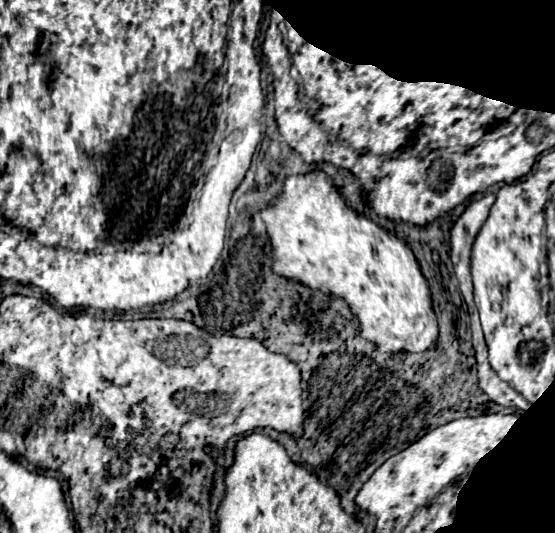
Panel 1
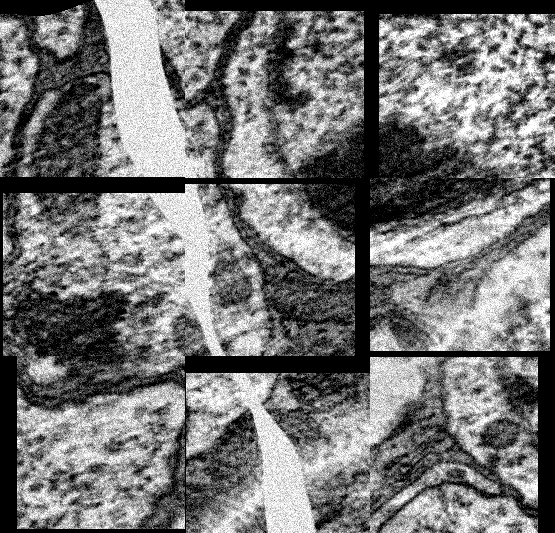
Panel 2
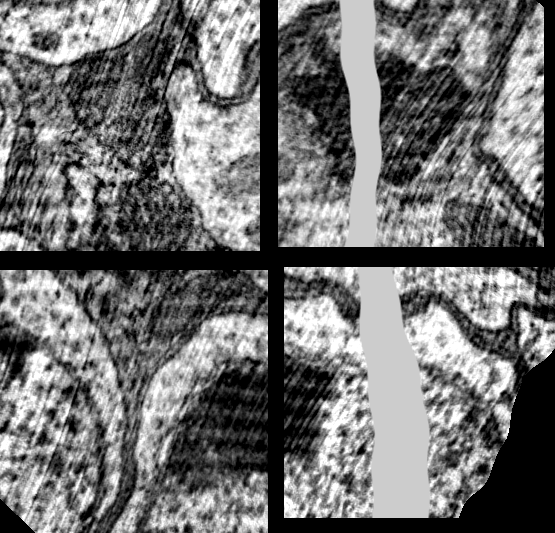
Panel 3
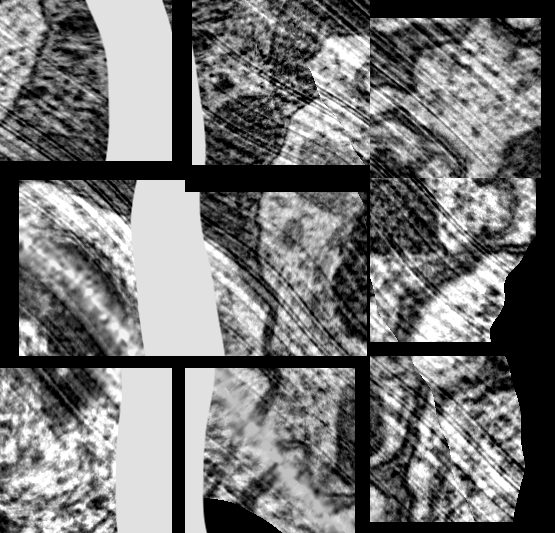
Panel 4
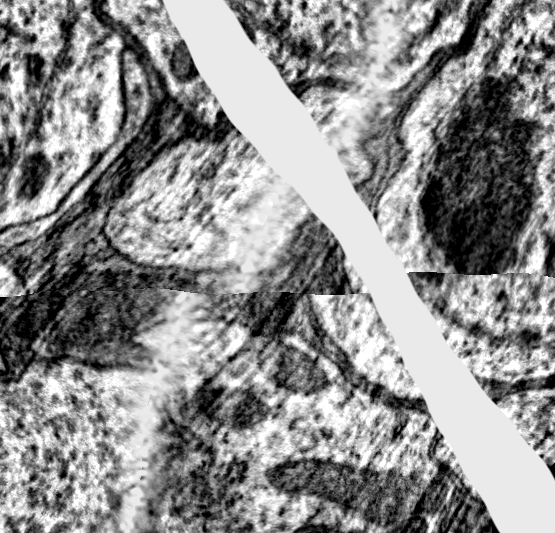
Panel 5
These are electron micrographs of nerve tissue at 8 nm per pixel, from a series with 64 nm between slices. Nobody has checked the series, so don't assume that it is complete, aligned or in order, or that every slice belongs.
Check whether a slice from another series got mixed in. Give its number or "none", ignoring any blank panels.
none

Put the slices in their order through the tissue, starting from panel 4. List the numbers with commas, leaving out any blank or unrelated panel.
4, 3, 2, 1, 5

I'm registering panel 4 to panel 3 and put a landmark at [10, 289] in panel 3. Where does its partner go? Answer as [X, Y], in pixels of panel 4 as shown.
[0, 6]

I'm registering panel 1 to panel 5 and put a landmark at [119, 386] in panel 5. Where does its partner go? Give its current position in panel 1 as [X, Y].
[276, 459]

